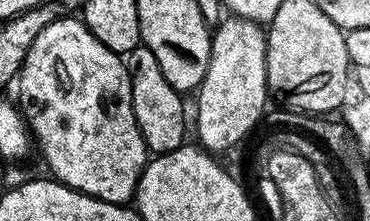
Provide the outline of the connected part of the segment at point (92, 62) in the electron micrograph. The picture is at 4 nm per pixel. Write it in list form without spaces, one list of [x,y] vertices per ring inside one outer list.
[[[57,17],[38,37],[20,66],[18,106],[40,155],[49,167],[51,178],[107,203],[127,204],[135,196],[136,186],[147,165],[150,152],[138,129],[132,104],[132,76],[125,60],[116,55],[79,18]]]

